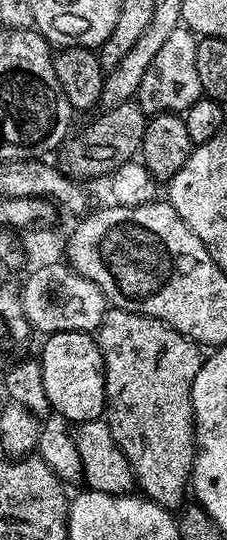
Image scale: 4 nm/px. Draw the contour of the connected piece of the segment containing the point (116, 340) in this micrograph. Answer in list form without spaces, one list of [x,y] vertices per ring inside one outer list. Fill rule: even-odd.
[[[113,307],[105,312],[94,335],[104,359],[104,399],[110,434],[130,462],[135,487],[158,506],[169,510],[185,507],[184,495],[187,497],[190,492],[192,463],[196,457],[192,383],[202,363],[201,349],[161,320]]]

